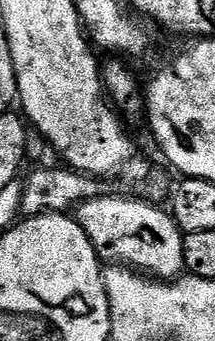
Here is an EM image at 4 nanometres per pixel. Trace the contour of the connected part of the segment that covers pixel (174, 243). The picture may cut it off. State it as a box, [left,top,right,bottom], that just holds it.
[74,194,185,281]

